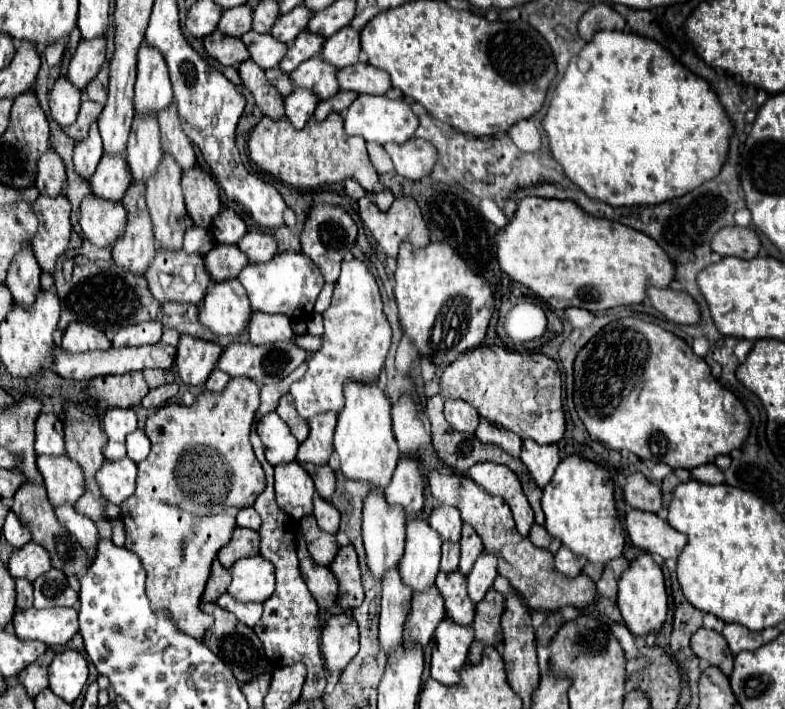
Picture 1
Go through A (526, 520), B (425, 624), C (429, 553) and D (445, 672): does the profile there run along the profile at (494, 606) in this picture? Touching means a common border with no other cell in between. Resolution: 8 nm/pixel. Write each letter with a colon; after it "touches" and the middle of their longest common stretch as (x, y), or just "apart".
A: apart
B: apart
C: apart
D: touches (470, 643)

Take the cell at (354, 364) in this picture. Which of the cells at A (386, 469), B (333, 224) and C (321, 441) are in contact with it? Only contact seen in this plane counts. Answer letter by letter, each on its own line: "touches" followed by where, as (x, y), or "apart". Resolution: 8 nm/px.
A: touches (343, 388)
B: touches (339, 271)
C: touches (324, 412)

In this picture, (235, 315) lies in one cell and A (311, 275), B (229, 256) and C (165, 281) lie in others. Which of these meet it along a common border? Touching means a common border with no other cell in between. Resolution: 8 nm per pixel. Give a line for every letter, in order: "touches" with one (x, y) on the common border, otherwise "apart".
A: touches (246, 293)
B: touches (224, 280)
C: touches (205, 293)

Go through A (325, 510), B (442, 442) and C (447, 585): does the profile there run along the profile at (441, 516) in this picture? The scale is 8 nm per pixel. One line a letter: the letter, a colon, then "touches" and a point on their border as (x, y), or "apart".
A: apart
B: apart
C: apart

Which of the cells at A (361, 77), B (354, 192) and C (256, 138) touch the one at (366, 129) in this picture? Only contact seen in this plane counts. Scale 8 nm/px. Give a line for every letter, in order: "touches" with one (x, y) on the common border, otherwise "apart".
A: touches (371, 94)
B: apart
C: touches (349, 134)

